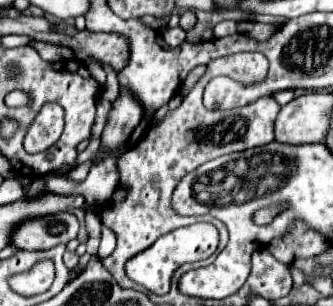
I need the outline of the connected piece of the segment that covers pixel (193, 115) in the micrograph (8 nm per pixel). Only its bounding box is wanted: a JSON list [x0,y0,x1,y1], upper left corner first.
[97,52,281,288]

